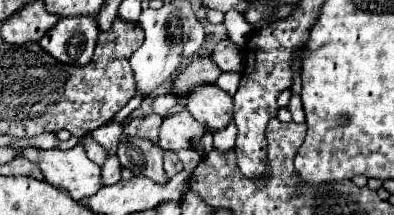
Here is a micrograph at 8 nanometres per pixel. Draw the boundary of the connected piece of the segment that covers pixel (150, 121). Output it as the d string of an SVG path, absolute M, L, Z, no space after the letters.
M146 114L142 118L132 118L128 124L124 124L122 138L148 138L154 144L158 144L158 128L162 124L162 116L158 114Z

